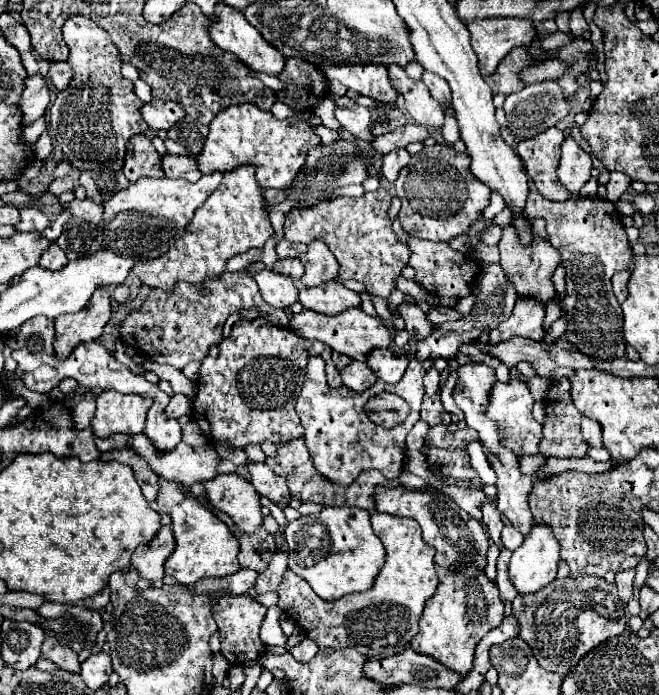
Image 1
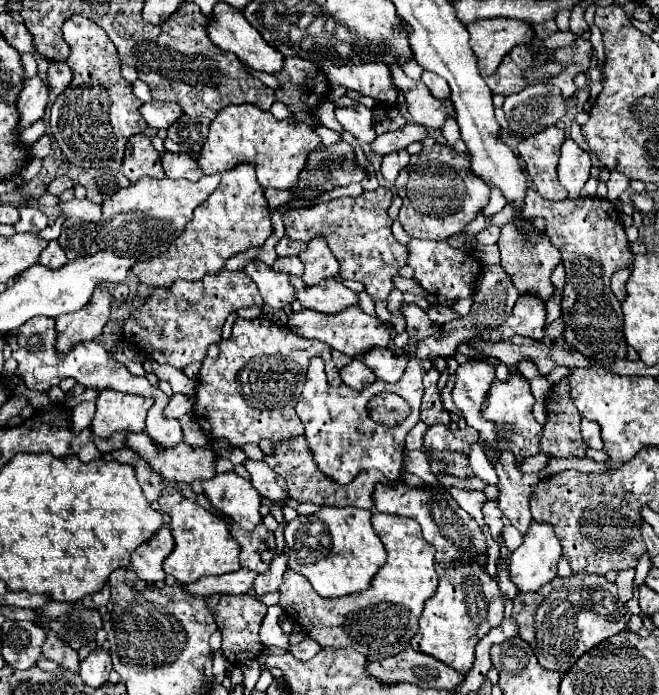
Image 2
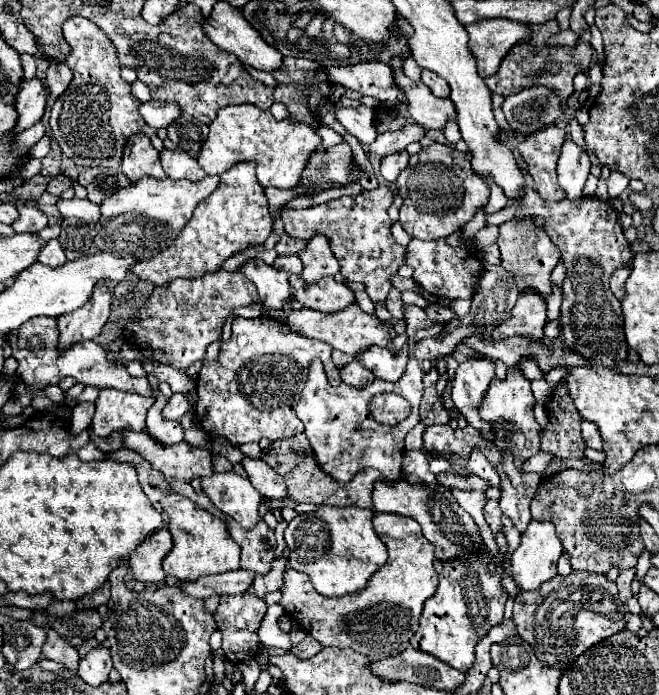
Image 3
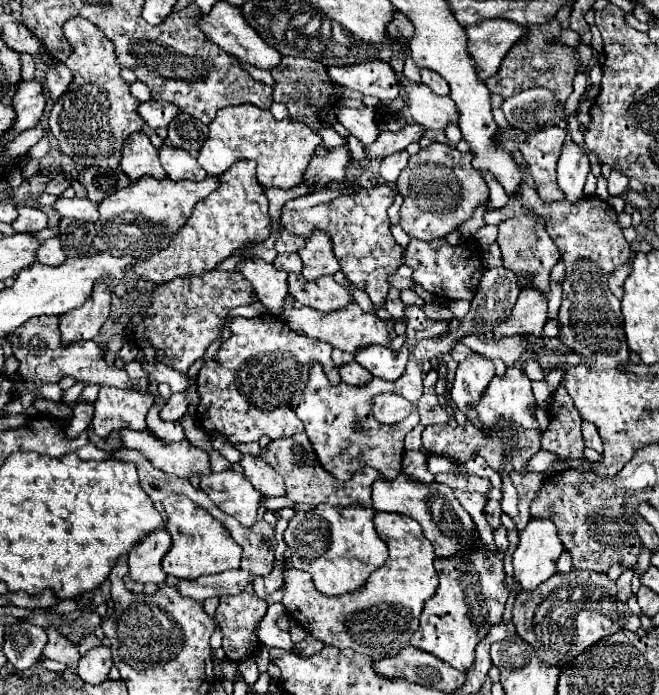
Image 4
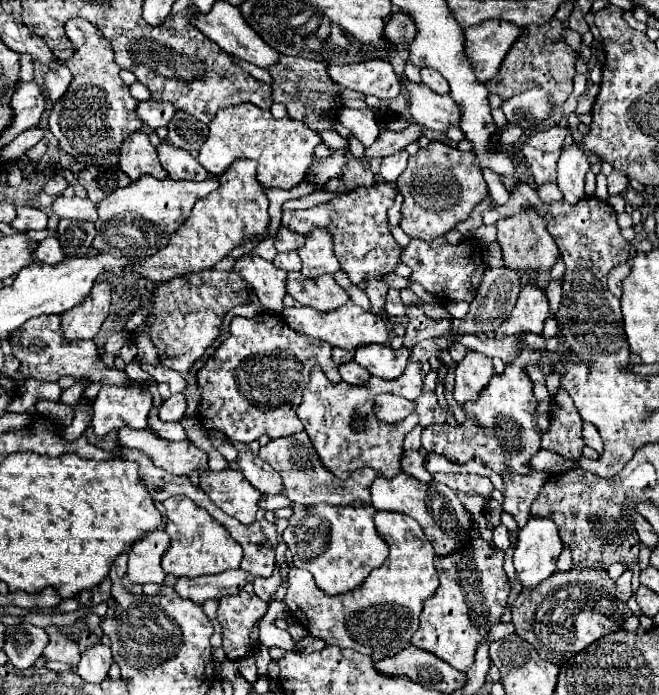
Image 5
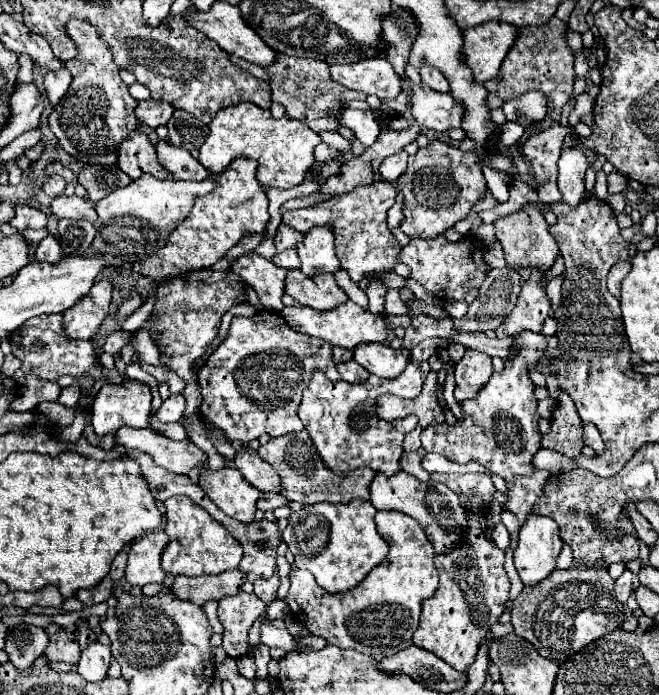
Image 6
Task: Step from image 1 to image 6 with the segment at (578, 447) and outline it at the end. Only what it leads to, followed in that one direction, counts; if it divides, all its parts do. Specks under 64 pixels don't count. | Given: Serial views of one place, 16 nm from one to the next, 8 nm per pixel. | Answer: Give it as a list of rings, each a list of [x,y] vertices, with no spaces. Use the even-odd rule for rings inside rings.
[[[560,390],[552,408],[550,432],[542,436],[542,448],[556,450],[568,458],[578,458],[582,454],[582,420],[570,396],[564,390]]]

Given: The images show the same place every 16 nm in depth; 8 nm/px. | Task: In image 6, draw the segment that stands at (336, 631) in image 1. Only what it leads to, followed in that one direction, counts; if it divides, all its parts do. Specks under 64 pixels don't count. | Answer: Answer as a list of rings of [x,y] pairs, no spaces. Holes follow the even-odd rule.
[[[376,512],[374,522],[376,522],[380,536],[388,542],[390,554],[384,560],[384,564],[376,566],[376,570],[372,570],[360,582],[360,586],[356,586],[352,592],[332,596],[332,594],[320,592],[320,588],[316,588],[316,582],[312,580],[312,574],[308,570],[292,568],[290,570],[290,590],[284,598],[284,602],[290,606],[292,616],[312,636],[320,636],[328,644],[334,644],[338,648],[354,648],[356,652],[368,654],[372,658],[376,656],[376,660],[382,660],[382,658],[392,656],[412,644],[412,634],[418,628],[422,602],[426,598],[434,596],[434,592],[438,588],[438,570],[434,568],[434,548],[428,542],[428,538],[424,536],[424,530],[420,528],[420,524],[416,520],[412,520],[410,516],[406,516],[402,512]]]

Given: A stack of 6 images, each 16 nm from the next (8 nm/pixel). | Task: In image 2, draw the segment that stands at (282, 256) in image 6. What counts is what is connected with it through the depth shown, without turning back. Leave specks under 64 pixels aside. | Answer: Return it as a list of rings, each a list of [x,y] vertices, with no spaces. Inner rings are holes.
[[[284,258],[284,260],[276,260],[272,266],[276,272],[284,272],[290,276],[302,276],[304,272],[304,264],[300,262],[300,258]]]

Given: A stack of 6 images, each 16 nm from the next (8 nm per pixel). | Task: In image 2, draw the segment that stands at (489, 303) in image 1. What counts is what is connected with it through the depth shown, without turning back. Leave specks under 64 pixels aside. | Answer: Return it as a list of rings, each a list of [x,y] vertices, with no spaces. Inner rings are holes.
[[[492,264],[492,266],[484,266],[482,268],[482,274],[480,274],[480,280],[478,280],[478,292],[474,296],[474,304],[472,304],[472,310],[468,316],[460,318],[460,320],[452,320],[452,322],[446,322],[440,326],[440,330],[436,334],[432,334],[430,338],[424,338],[416,344],[416,350],[414,350],[414,356],[418,360],[436,360],[436,358],[452,358],[456,354],[456,348],[484,332],[490,332],[494,330],[498,324],[502,324],[510,314],[512,314],[512,308],[518,300],[518,292],[512,284],[512,280],[508,280],[506,272],[502,272],[500,264]]]

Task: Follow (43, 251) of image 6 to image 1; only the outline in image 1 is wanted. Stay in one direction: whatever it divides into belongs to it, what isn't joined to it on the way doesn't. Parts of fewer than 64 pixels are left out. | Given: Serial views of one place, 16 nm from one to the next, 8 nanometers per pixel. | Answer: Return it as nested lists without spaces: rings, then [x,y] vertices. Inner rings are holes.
[[[52,242],[50,248],[48,248],[48,250],[42,254],[42,258],[40,258],[40,266],[46,268],[46,270],[50,270],[50,272],[56,272],[56,270],[64,268],[66,264],[68,264],[68,258],[66,258],[66,254],[56,246],[56,242]]]

